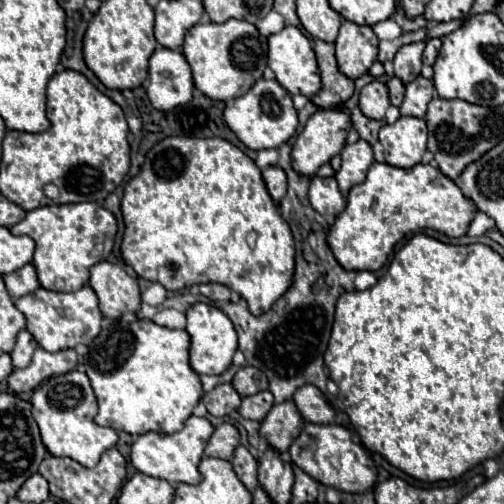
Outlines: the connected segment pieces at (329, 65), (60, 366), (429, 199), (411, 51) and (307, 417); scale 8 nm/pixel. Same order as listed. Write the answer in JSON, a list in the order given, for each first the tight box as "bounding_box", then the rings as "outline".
[{"bounding_box":[310,41,354,109],"outline":[[[314,41],[314,53],[320,69],[322,89],[310,97],[310,101],[320,109],[340,109],[354,93],[354,81],[338,71],[334,57],[334,43]]]},{"bounding_box":[6,347,76,395],"outline":[[[42,347],[36,349],[32,363],[24,369],[14,369],[10,377],[6,379],[8,393],[20,395],[20,393],[30,393],[34,391],[42,381],[68,373],[76,367],[76,351],[74,349],[64,349],[58,353],[48,353]]]},{"bounding_box":[326,163,476,271],"outline":[[[372,163],[366,181],[354,185],[346,199],[346,209],[336,217],[326,235],[328,247],[346,271],[378,271],[394,245],[412,231],[432,229],[450,239],[462,237],[468,231],[476,207],[438,167],[422,163],[412,169]]]},{"bounding_box":[394,41,424,85],"outline":[[[424,41],[410,43],[410,45],[404,45],[402,49],[398,49],[398,53],[394,57],[394,75],[398,79],[402,79],[404,85],[408,85],[412,79],[416,79],[420,75],[422,49],[424,49]]]},{"bounding_box":[292,385,334,423],"outline":[[[304,385],[296,391],[292,397],[296,403],[300,415],[308,423],[334,423],[334,409],[328,405],[326,397],[314,387],[314,385]]]}]

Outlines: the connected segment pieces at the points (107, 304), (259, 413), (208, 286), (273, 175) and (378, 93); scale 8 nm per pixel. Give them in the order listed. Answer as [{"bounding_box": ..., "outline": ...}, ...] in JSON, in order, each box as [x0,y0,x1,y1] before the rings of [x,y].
[{"bounding_box":[88,263,140,319],"outline":[[[96,263],[90,269],[88,285],[98,295],[104,317],[118,319],[124,313],[134,313],[140,309],[140,291],[136,279],[132,279],[122,267],[114,263]]]},{"bounding_box":[238,391,274,421],"outline":[[[260,391],[256,395],[250,395],[250,397],[242,397],[242,405],[238,409],[238,413],[244,417],[244,419],[256,419],[256,421],[262,421],[268,411],[272,409],[274,405],[274,397],[270,391]]]},{"bounding_box":[200,283,230,303],"outline":[[[204,283],[204,285],[200,285],[200,293],[208,299],[218,299],[222,303],[230,301],[230,289],[220,283]]]},{"bounding_box":[262,167,286,203],"outline":[[[268,167],[266,171],[262,171],[266,189],[270,193],[270,197],[278,203],[284,195],[286,195],[286,175],[280,167]]]},{"bounding_box":[360,81,390,119],"outline":[[[372,81],[360,91],[360,109],[368,119],[384,119],[386,109],[390,107],[388,89],[382,81]]]}]

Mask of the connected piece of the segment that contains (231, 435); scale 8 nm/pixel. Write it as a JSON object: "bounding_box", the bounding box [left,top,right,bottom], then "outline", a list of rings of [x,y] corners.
{"bounding_box":[204,423,240,461],"outline":[[[222,423],[220,427],[214,429],[212,437],[206,443],[204,449],[204,457],[218,457],[224,461],[232,459],[234,449],[240,445],[240,433],[234,425],[230,423]]]}

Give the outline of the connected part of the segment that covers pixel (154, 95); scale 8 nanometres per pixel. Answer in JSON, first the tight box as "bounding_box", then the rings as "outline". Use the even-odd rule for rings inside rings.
{"bounding_box":[148,47,192,111],"outline":[[[158,47],[150,57],[148,99],[158,111],[172,111],[192,99],[192,73],[180,51]]]}

